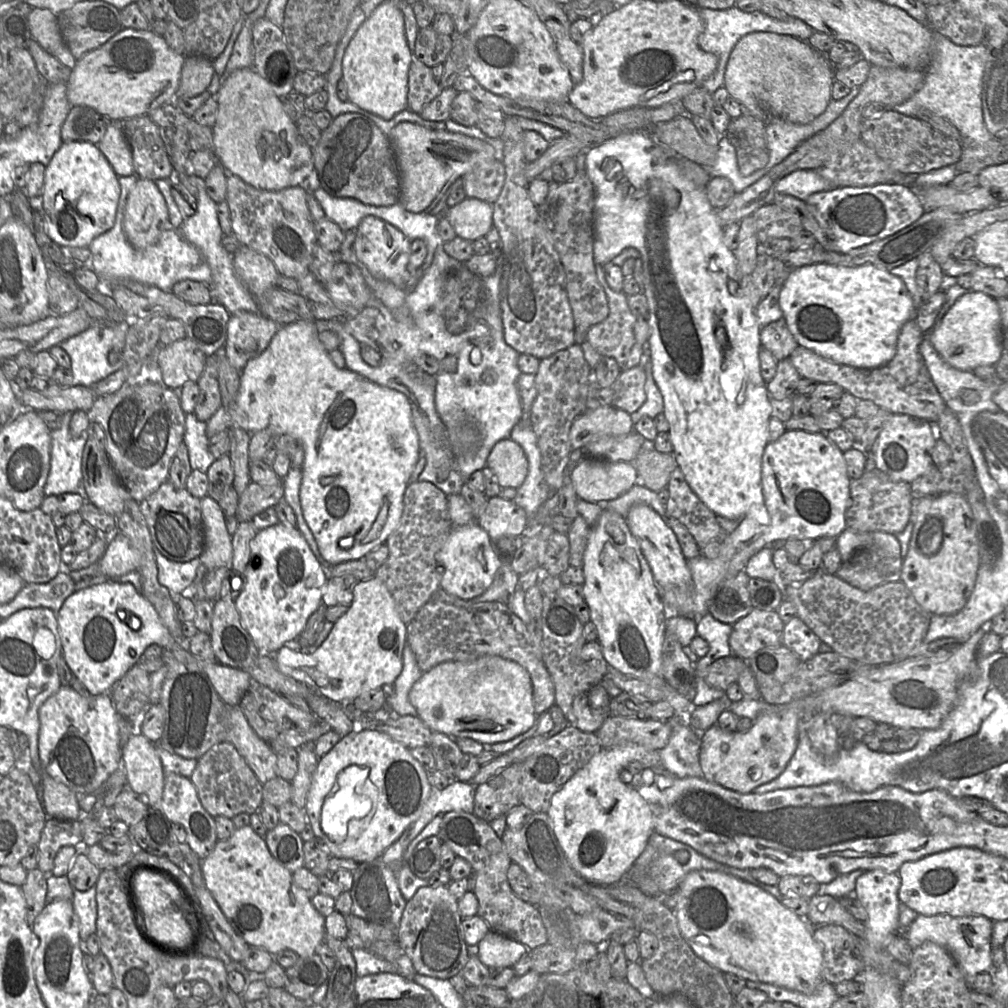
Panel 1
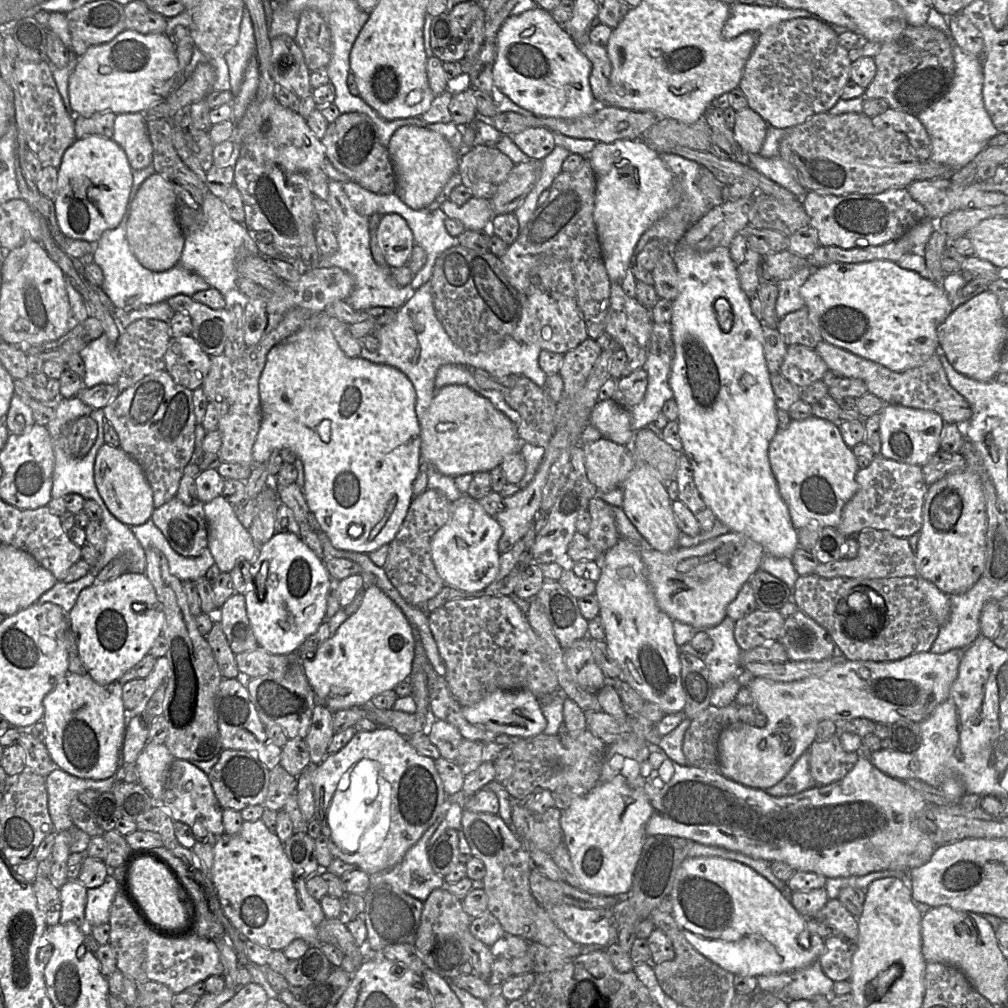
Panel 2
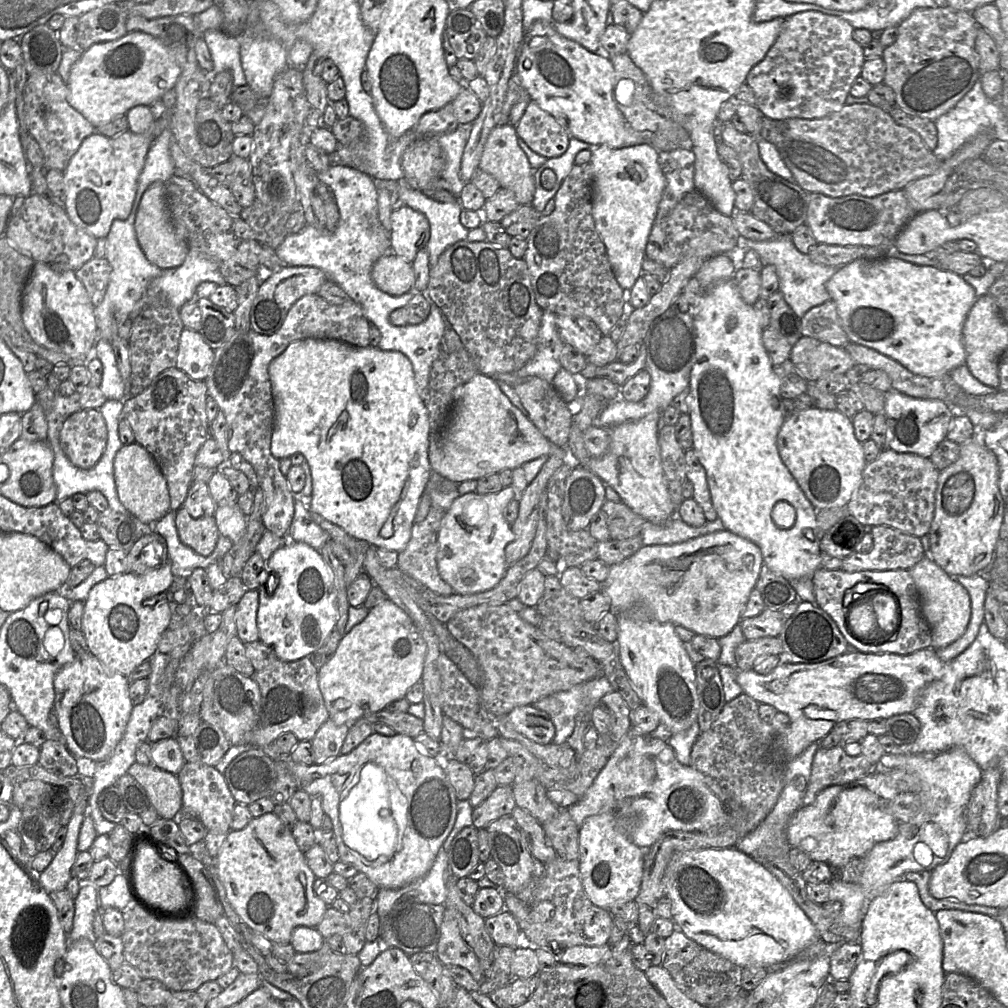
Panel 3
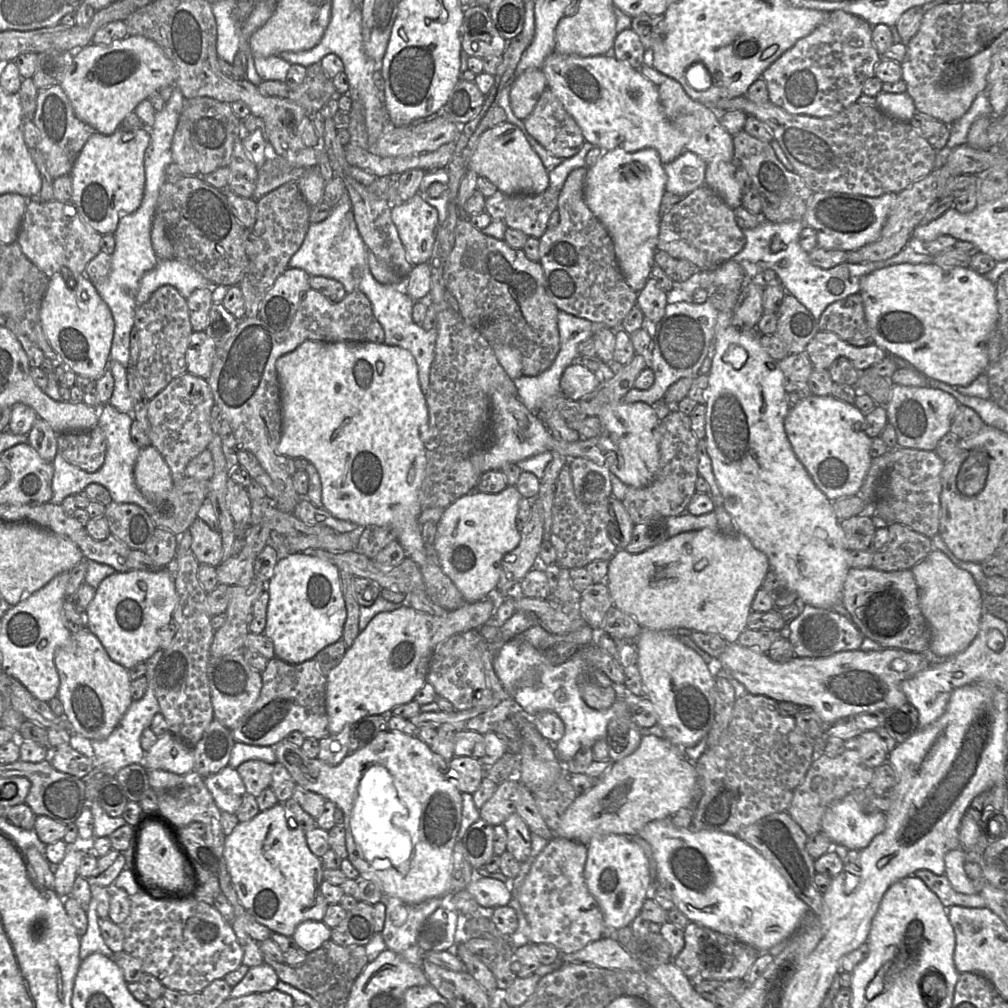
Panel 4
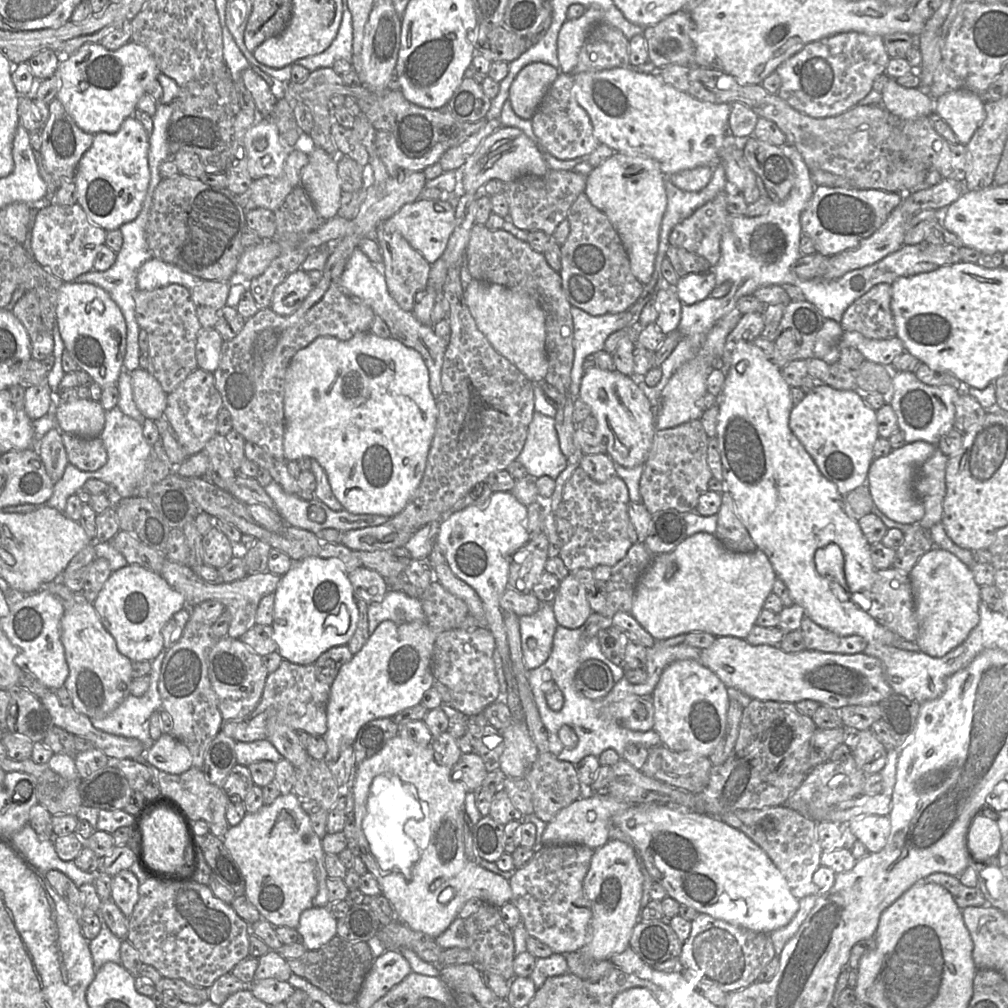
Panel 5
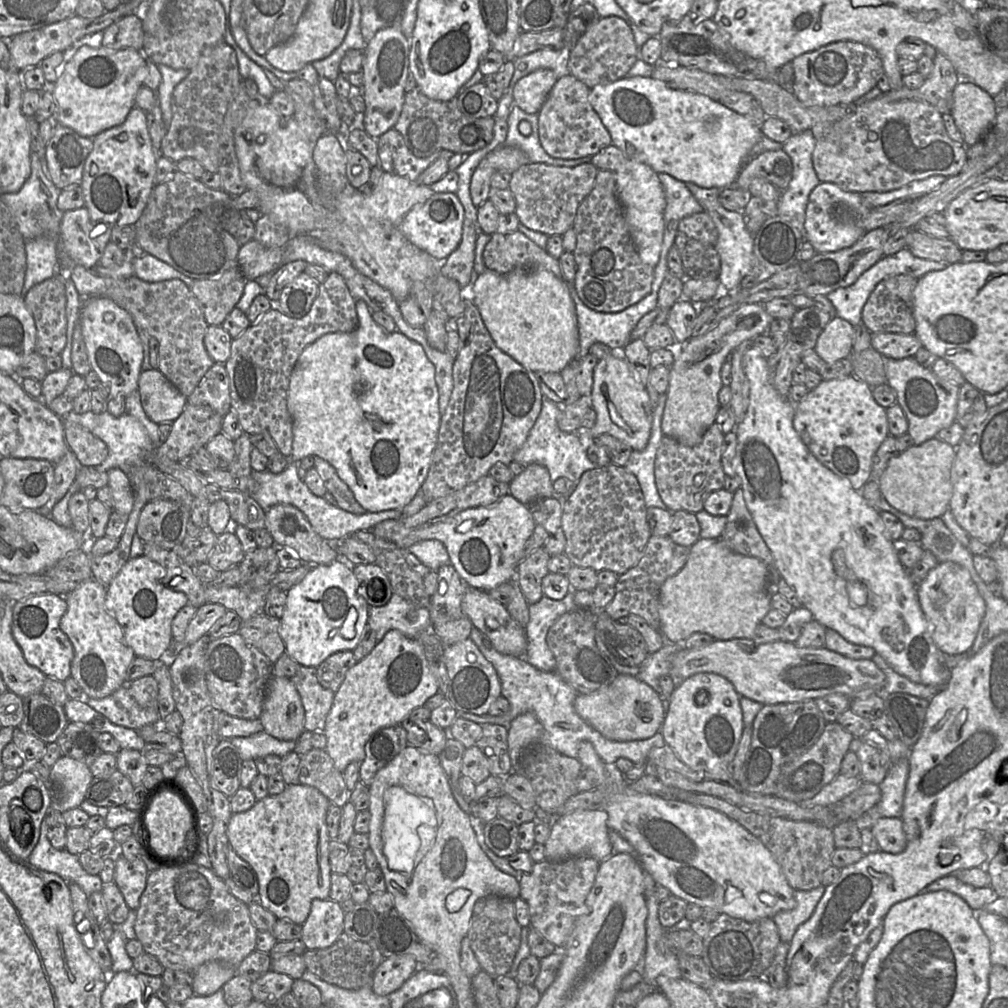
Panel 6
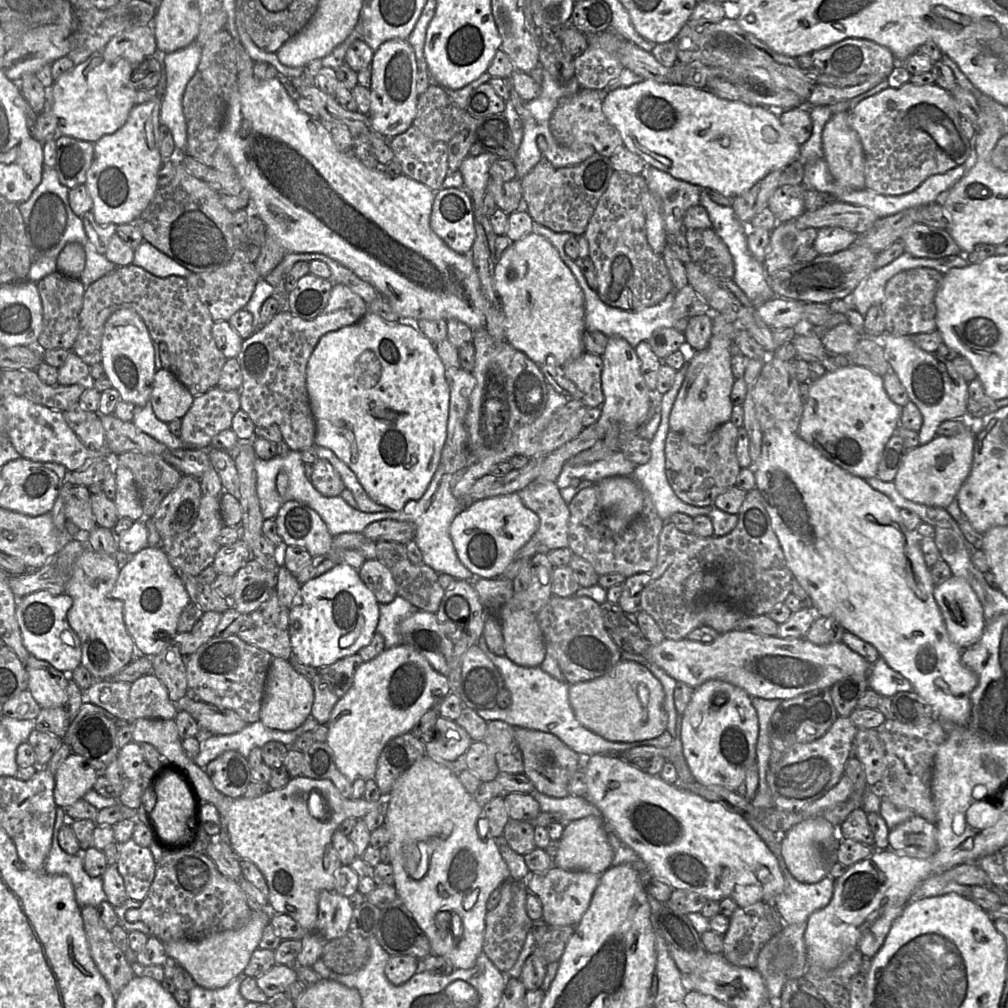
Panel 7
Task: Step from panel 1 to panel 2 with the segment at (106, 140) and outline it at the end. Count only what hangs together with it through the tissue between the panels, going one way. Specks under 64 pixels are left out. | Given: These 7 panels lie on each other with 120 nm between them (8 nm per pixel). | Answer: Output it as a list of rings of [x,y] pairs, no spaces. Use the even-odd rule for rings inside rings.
[[[145,113],[118,114],[112,139],[123,148],[134,171],[152,163],[153,147]]]

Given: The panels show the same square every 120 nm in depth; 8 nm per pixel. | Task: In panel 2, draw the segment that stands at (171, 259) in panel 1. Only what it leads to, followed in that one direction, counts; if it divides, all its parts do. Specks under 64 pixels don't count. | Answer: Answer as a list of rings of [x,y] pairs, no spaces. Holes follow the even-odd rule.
[[[152,164],[146,168],[134,171],[133,185],[127,209],[120,224],[116,228],[106,230],[94,246],[93,262],[101,267],[104,275],[102,288],[116,307],[127,312],[145,305],[165,301],[175,295],[192,296],[198,291],[210,288],[210,285],[203,277],[184,268],[180,263],[166,271],[151,271],[139,262],[130,248],[126,234],[131,204],[140,185],[154,173],[156,172]]]

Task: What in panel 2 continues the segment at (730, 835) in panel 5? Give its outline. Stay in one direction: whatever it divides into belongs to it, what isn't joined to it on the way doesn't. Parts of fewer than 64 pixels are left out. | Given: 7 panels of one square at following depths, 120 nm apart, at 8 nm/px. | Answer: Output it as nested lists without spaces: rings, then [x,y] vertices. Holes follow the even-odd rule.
[[[715,856],[686,858],[670,893],[672,916],[687,941],[723,969],[741,976],[790,972],[819,960],[825,941],[809,932],[806,918],[751,867]]]

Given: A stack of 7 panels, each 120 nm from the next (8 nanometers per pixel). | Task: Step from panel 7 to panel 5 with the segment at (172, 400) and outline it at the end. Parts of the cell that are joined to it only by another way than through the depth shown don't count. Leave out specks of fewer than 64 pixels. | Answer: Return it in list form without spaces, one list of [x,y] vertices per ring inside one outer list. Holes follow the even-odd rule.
[[[146,369],[130,372],[134,401],[137,408],[148,419],[157,420],[163,416],[167,396],[159,381]]]

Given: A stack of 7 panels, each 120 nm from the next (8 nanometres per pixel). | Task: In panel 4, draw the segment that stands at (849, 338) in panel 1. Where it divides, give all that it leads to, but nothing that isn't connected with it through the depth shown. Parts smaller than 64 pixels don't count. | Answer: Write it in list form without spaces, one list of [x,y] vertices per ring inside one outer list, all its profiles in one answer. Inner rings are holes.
[[[895,264],[864,276],[858,293],[863,298],[865,318],[874,344],[909,361],[928,379],[951,386],[967,386],[989,367],[986,342],[999,319],[996,284],[970,267]]]

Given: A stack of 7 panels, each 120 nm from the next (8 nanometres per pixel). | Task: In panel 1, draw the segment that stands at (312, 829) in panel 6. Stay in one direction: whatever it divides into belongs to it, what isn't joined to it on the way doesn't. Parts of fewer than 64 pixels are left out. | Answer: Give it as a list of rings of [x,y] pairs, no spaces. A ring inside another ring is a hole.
[[[249,824],[235,829],[228,839],[217,841],[212,852],[202,861],[201,869],[206,886],[227,921],[249,945],[264,948],[273,956],[290,949],[299,957],[308,957],[324,941],[325,917],[313,906],[306,892],[296,884],[292,873],[271,855],[264,838],[256,834]]]

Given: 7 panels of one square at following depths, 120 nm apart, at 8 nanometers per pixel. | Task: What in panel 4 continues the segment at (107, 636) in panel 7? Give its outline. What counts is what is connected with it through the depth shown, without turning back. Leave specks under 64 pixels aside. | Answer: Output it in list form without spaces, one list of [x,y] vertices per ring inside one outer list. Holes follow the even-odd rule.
[[[87,627],[71,634],[67,642],[57,649],[55,665],[60,679],[57,696],[63,704],[64,715],[74,731],[92,741],[106,739],[118,726],[133,701],[130,691],[132,681],[129,678],[128,669],[109,657],[100,640]]]

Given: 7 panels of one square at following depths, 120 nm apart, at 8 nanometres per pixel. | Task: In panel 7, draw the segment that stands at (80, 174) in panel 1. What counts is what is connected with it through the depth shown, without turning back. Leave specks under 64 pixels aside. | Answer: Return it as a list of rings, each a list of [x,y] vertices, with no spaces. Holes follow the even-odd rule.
[[[161,96],[135,104],[124,125],[94,143],[94,156],[86,173],[85,186],[92,199],[91,213],[99,224],[134,223],[152,200],[161,165],[159,151],[159,111]]]

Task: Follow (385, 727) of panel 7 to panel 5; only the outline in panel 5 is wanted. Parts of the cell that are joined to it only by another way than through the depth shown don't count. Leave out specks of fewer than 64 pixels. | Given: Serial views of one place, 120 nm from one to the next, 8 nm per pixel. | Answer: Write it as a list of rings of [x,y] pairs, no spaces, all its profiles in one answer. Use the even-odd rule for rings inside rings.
[[[392,621],[381,622],[370,634],[362,649],[344,664],[330,687],[327,706],[327,732],[324,738],[327,744],[325,762],[336,761],[340,752],[348,745],[353,745],[357,734],[366,723],[379,718],[393,718],[404,709],[421,703],[424,693],[434,686],[431,671],[431,655],[439,633],[446,631],[435,629],[427,622],[413,621],[397,625]]]

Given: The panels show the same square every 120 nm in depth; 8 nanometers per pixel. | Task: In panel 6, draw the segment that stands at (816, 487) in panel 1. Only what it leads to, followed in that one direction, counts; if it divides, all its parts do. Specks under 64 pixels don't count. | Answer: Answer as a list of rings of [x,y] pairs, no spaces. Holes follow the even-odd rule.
[[[854,375],[842,379],[823,380],[795,406],[794,428],[814,456],[837,476],[849,480],[855,490],[860,490],[869,480],[873,458],[887,436],[889,426],[886,408],[879,405],[872,388]],[[700,538],[690,547],[683,568],[661,587],[661,633],[667,642],[685,641],[694,633],[709,634],[714,640],[752,639],[756,627],[772,609],[771,598],[775,588],[768,567],[760,559],[732,552],[719,538]]]

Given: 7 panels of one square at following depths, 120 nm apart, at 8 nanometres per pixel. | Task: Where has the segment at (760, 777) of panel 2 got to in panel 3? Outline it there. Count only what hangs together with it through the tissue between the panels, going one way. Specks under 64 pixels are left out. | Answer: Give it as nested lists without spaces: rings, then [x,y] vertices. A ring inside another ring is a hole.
[[[932,648],[907,655],[849,650],[816,663],[783,660],[766,674],[752,669],[738,670],[736,681],[742,691],[758,703],[769,704],[788,715],[788,727],[776,733],[771,742],[759,750],[769,759],[787,765],[809,745],[823,738],[836,723],[852,719],[887,719],[911,713],[919,703],[922,691],[943,675],[945,666],[946,662]]]

